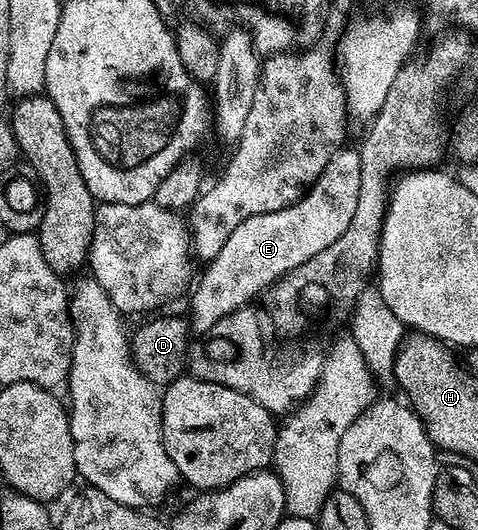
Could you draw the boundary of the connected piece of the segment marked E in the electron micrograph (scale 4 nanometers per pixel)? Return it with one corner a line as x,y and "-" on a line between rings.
341,147
332,155
322,174
308,185
301,200
270,214
246,218
246,222
226,238
226,246
218,250
214,259
207,261
205,268
208,269
196,284
190,315
193,333
211,333
219,320
235,317
241,308
253,303
251,300
260,291
271,289
287,272
302,266
302,262
310,262
314,254
322,254
326,246
334,246
334,242
346,234
346,226
350,226
354,210
358,210
360,185
360,153
355,147
348,147

